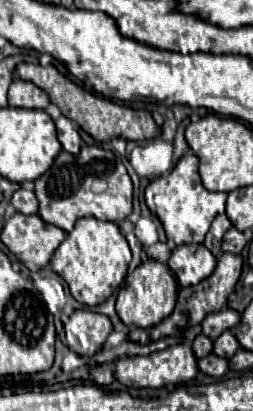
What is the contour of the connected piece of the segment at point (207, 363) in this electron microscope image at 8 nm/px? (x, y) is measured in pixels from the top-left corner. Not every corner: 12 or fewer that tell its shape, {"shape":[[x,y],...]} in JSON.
{"shape":[[216,354],[198,360],[198,370],[220,378],[228,372],[228,360]]}

